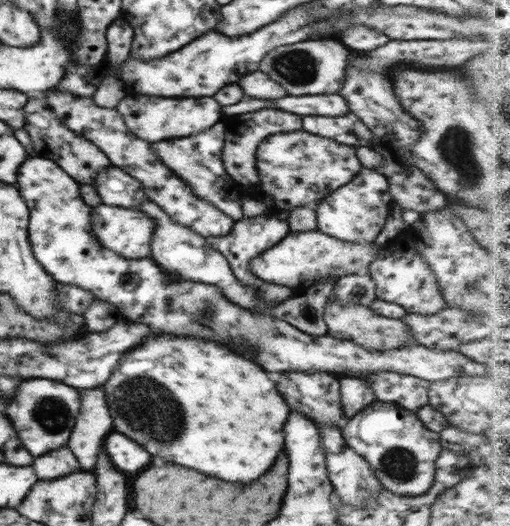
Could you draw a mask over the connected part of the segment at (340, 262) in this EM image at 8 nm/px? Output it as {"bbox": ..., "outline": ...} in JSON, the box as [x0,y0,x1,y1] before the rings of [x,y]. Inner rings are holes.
{"bbox":[249,229,378,292],"outline":[[[318,229],[297,233],[290,231],[273,248],[252,259],[249,262],[249,271],[265,282],[300,292],[328,276],[344,277],[349,274],[361,274],[367,271],[370,263],[378,255],[378,246],[374,243],[346,243]]]}

